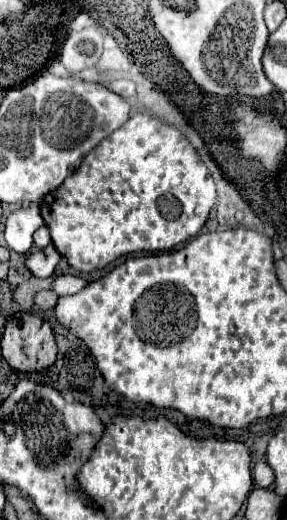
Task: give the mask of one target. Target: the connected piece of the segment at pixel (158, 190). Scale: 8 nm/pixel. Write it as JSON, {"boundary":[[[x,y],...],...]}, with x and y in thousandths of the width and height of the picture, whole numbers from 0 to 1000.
{"boundary":[[[481,217],[307,294],[265,333],[251,333],[209,363],[146,383],[139,410],[202,487],[230,494],[265,521],[314,525],[439,487],[571,487],[627,467],[641,471],[697,448],[732,402],[753,394],[753,381],[746,344],[648,263],[613,244],[516,217]]]}

